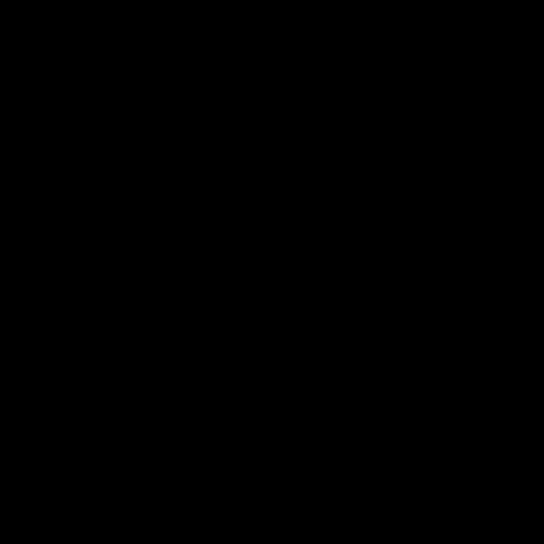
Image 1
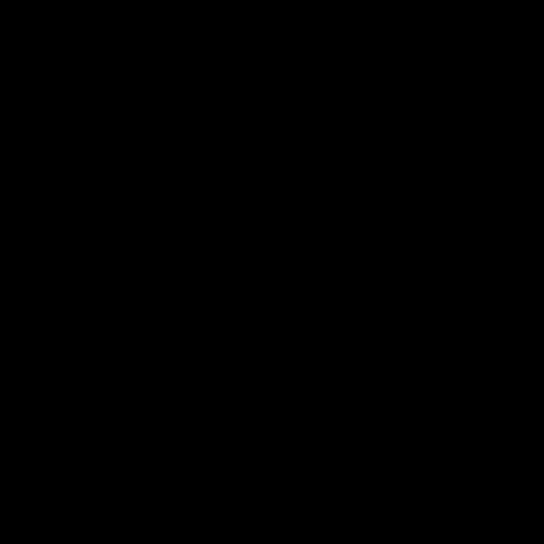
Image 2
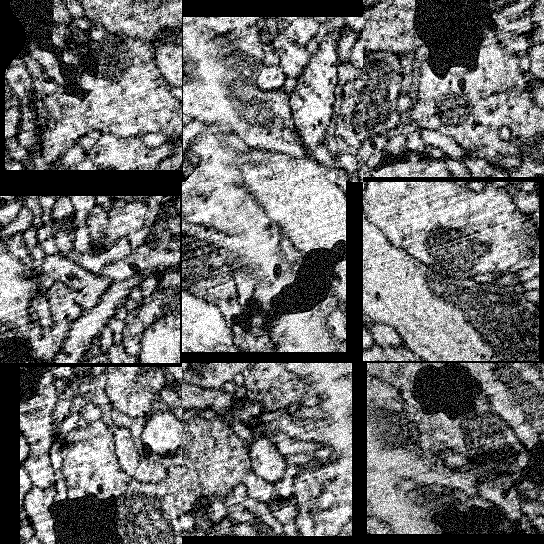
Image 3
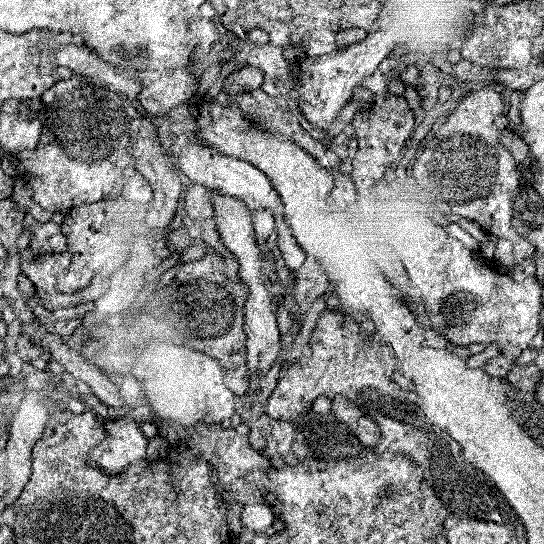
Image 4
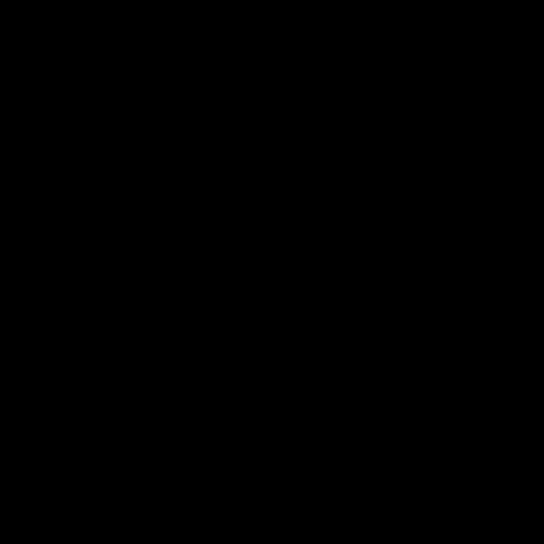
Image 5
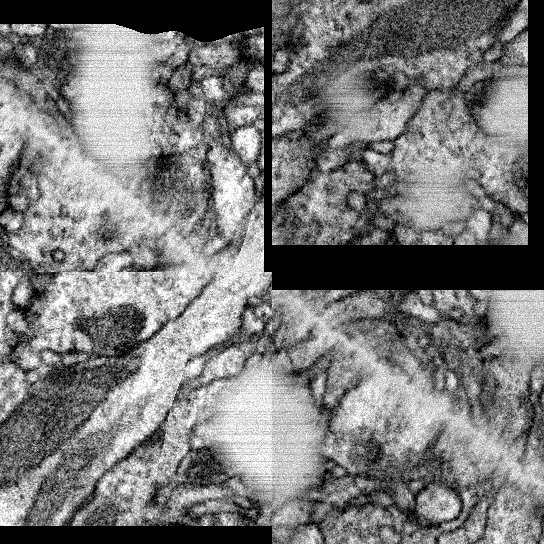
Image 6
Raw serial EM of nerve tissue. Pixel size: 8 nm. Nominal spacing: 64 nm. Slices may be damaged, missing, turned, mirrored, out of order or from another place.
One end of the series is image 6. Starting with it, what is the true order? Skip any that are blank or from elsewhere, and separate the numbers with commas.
6, 3, 4

